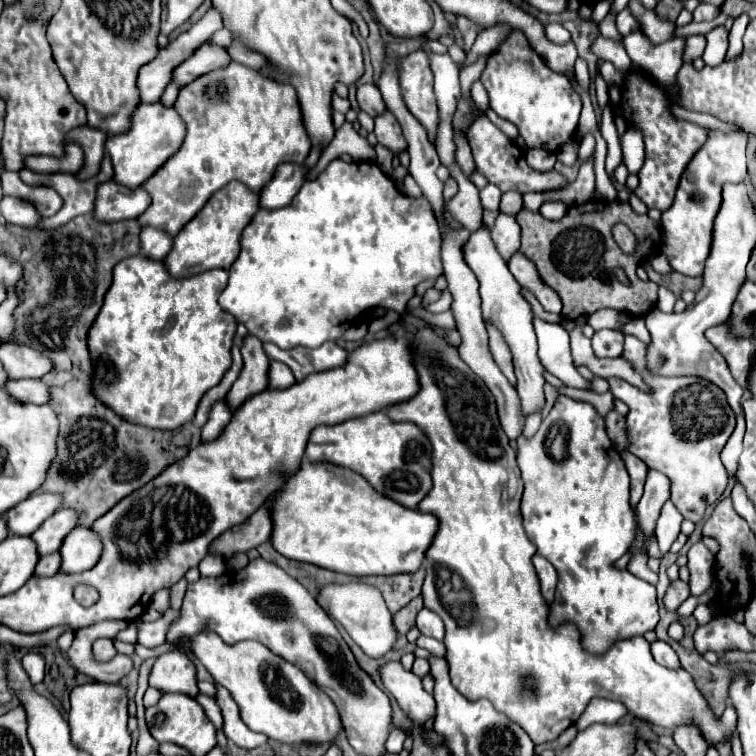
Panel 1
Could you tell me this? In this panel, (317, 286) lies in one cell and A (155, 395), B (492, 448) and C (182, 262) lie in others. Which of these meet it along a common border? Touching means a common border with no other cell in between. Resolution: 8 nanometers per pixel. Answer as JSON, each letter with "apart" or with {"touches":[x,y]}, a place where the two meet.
{"A":{"touches":[220,304]},"B":{"touches":[422,327]},"C":{"touches":[241,239]}}

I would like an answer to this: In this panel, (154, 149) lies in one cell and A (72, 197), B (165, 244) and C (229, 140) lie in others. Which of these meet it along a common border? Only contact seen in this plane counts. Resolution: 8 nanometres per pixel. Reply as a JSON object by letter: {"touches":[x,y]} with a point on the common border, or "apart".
{"A":{"touches":[111,162]},"B":"apart","C":{"touches":[174,152]}}

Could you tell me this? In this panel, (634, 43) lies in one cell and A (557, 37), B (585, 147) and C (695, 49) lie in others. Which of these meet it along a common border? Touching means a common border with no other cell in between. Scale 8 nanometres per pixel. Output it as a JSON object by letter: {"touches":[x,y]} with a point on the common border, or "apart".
{"A":"apart","B":"apart","C":{"touches":[682,50]}}

